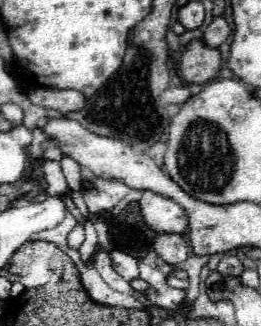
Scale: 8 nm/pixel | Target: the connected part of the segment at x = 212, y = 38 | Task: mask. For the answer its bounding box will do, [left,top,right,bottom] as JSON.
[204,16,230,48]

